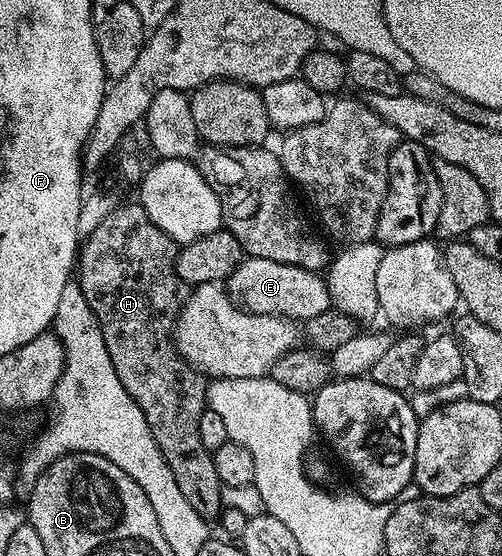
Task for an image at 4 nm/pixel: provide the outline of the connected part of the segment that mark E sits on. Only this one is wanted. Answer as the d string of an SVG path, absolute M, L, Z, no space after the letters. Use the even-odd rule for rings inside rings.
M243 258L242 264L225 280L224 286L238 306L258 315L282 315L285 319L309 321L332 307L332 288L319 272L284 265L280 261Z

